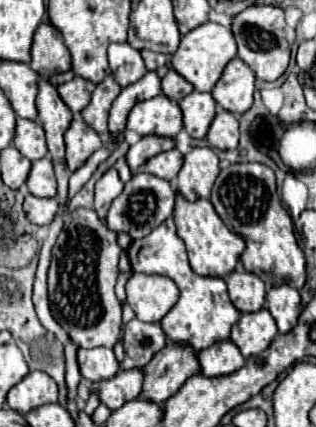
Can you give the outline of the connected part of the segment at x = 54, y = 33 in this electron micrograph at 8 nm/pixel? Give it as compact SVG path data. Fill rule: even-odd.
M42 23L40 29L36 29L30 67L42 75L70 71L70 51L66 49L58 29L50 23Z

